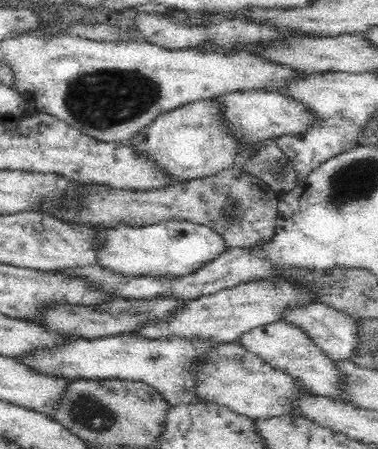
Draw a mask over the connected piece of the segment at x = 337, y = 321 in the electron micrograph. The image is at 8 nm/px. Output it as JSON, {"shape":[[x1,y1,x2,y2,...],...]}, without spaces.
{"shape":[[311,300,311,303,299,303,299,305,287,305,285,311,277,321,287,322,301,328,309,340,313,340,315,346,325,352,332,360,347,361,353,357,353,351,357,347,357,323,361,318,353,318,338,309,329,307,319,301]]}

